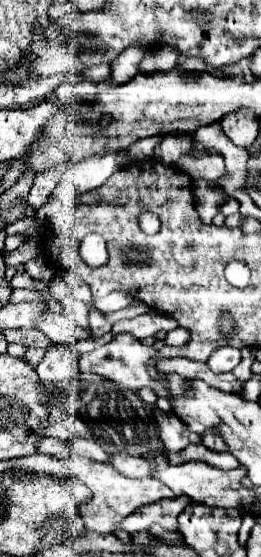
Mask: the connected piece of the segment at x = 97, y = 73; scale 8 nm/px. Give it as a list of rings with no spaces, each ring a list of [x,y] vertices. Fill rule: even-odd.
[[[100,63],[100,65],[94,65],[94,67],[88,67],[88,69],[84,71],[84,75],[86,75],[88,79],[92,79],[92,81],[106,79],[108,73],[110,73],[110,67],[108,67],[106,63]]]

